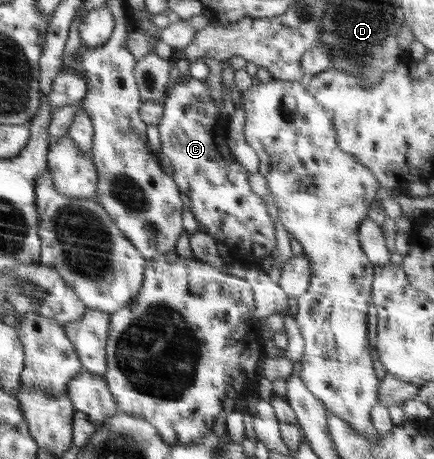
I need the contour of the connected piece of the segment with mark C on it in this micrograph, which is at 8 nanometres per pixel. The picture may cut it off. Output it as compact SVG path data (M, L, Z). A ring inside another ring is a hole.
M186 76L175 85L169 85L162 100L163 115L157 128L160 133L160 156L170 172L179 191L186 200L186 205L194 213L200 224L200 230L220 245L221 249L233 256L248 270L262 268L262 259L272 254L277 246L275 227L266 212L266 203L252 192L248 185L248 171L238 163L232 150L228 147L226 135L229 115L217 110L215 102L209 97L209 86L202 80Z

